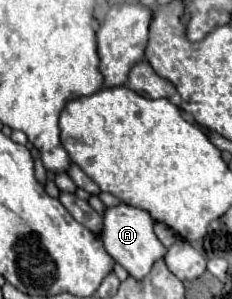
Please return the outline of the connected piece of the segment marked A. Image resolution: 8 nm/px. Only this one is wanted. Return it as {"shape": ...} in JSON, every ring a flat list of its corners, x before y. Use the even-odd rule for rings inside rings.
{"shape":[[116,205,116,207,106,207,104,215,104,231,102,231,102,241,104,241,104,249,108,251,108,255,120,263,132,277,142,279,144,275,150,273,152,265,156,259,166,255,166,247,158,241,154,227,152,227,152,217,150,213,146,213,144,209,132,207,132,205]]}

